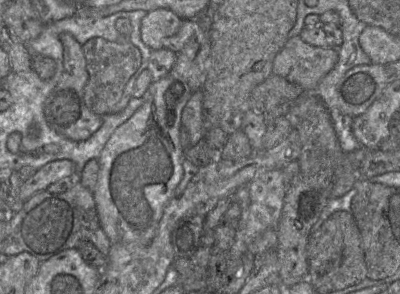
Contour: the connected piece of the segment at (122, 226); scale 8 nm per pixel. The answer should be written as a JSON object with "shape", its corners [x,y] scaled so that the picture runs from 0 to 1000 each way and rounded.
{"shape":[[[425,248],[380,279],[353,361],[288,439],[255,507],[233,667],[253,772],[278,830],[370,833],[390,799],[410,707],[458,602],[453,395],[480,320],[463,279]]]}

